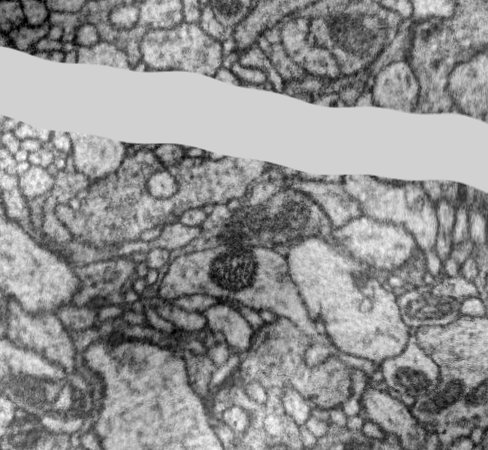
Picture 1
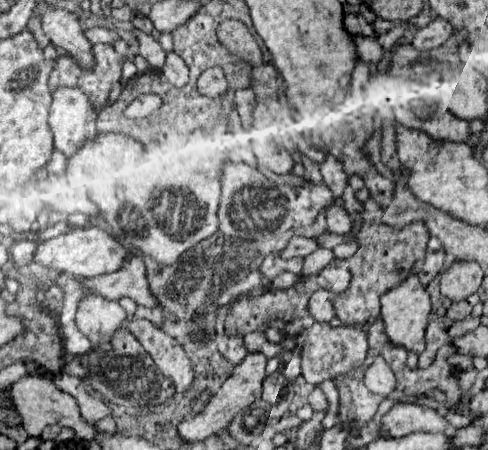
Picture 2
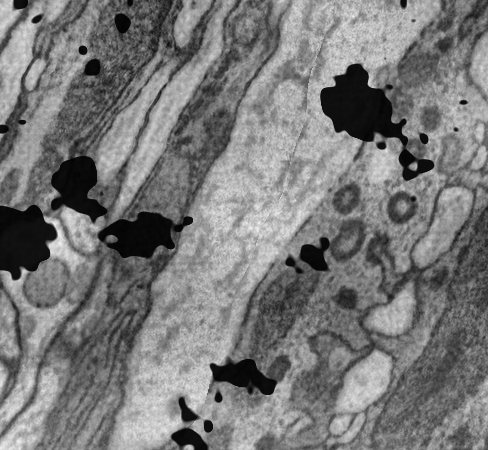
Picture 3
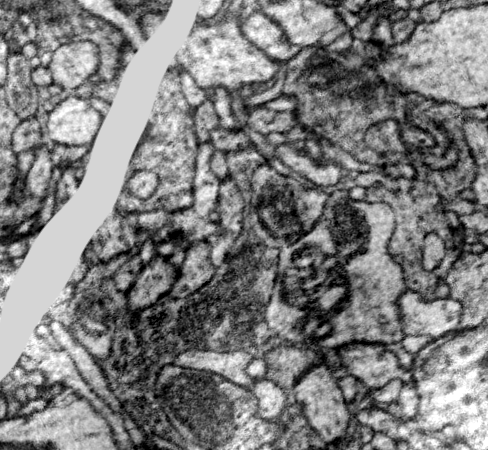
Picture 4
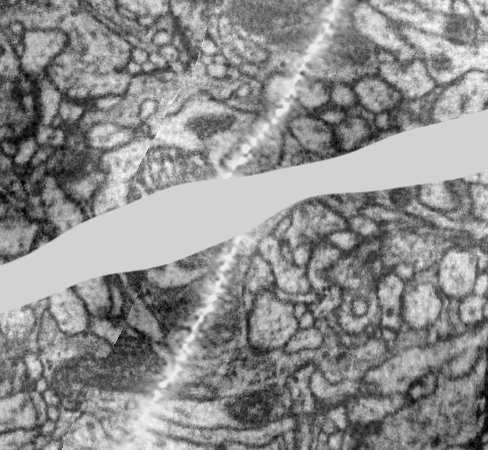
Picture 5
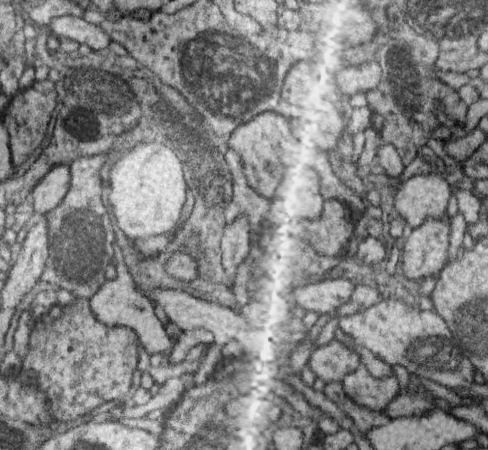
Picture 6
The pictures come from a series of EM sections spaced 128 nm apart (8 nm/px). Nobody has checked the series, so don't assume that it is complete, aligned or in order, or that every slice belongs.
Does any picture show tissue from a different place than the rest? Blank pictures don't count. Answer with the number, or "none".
3

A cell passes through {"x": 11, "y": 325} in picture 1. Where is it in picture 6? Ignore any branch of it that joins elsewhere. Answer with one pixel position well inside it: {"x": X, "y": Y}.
{"x": 361, "y": 386}

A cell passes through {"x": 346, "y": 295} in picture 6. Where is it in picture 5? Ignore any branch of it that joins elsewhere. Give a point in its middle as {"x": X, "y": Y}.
{"x": 315, "y": 136}

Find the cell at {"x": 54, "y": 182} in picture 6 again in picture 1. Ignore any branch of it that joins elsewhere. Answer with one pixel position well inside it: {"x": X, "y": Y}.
{"x": 394, "y": 86}

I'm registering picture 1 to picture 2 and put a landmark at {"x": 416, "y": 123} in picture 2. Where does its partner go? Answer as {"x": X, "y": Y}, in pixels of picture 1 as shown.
{"x": 73, "y": 380}

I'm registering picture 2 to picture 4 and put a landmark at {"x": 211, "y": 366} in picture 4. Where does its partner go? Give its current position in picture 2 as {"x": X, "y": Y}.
{"x": 147, "y": 340}

